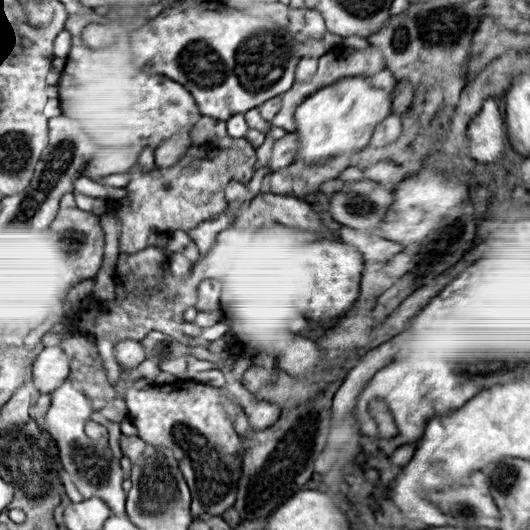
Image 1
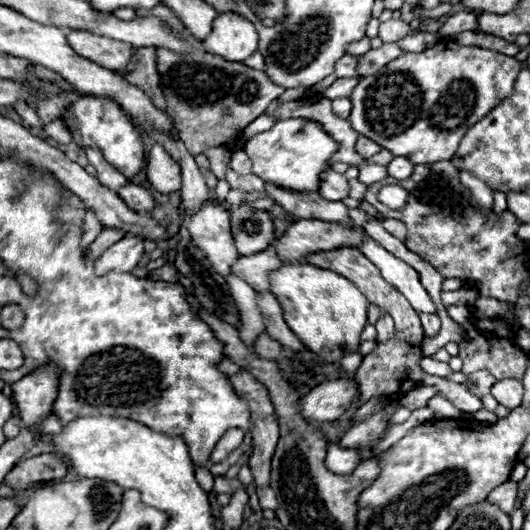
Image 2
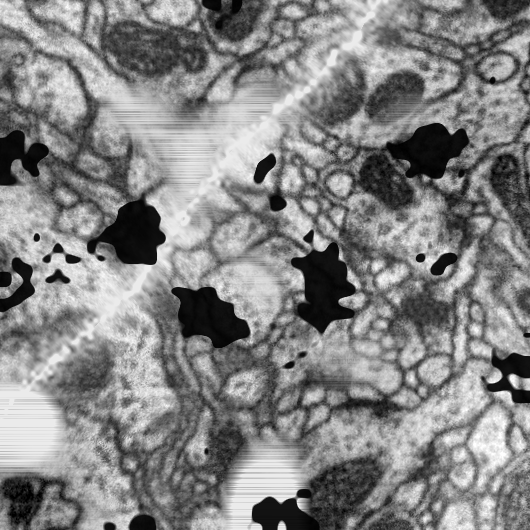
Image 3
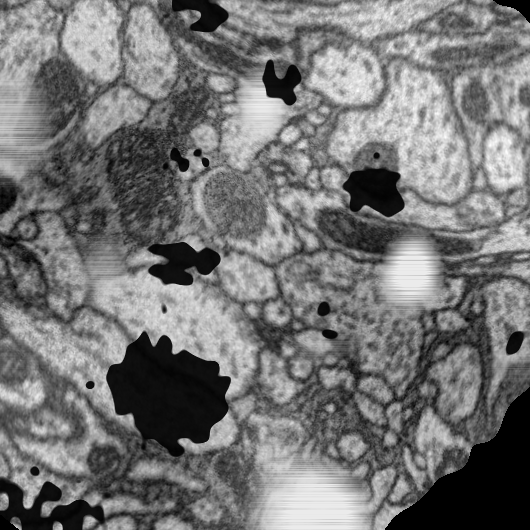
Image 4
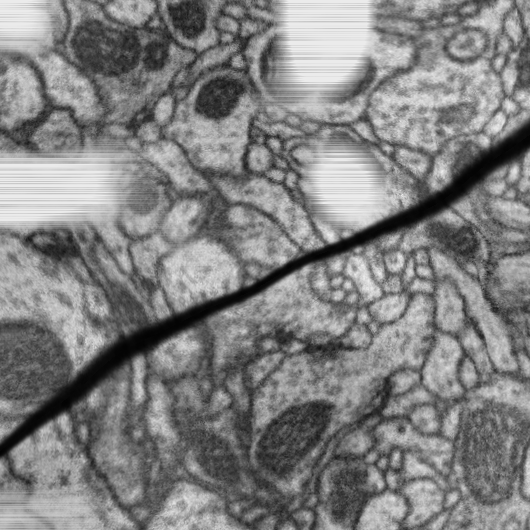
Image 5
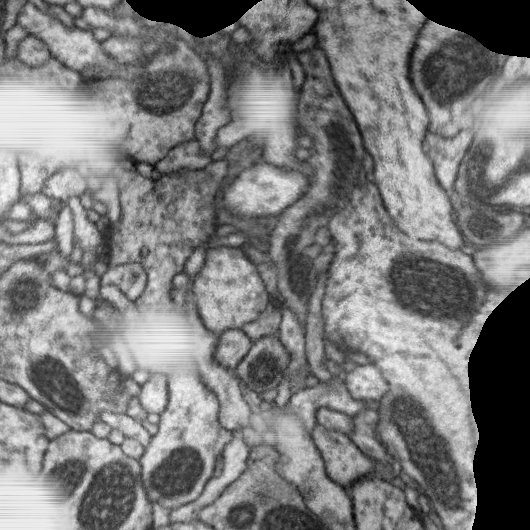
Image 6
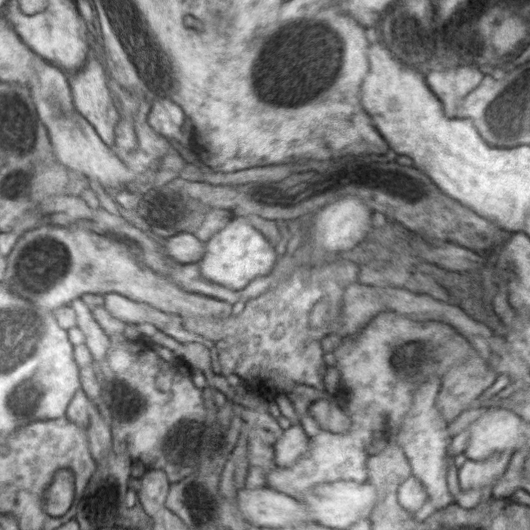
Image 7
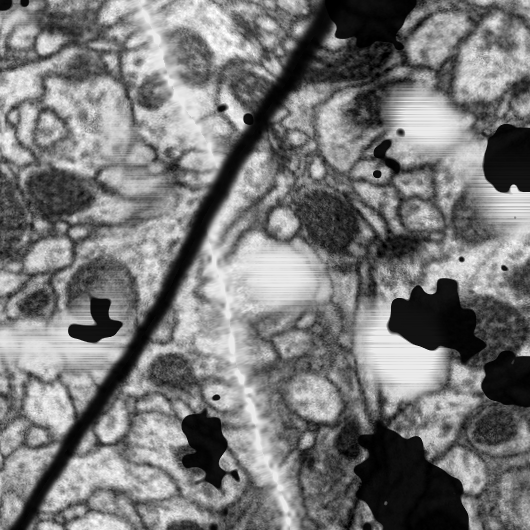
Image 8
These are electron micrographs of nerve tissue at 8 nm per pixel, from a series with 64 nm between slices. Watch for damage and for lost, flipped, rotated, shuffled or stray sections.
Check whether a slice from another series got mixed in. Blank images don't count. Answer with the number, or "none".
4

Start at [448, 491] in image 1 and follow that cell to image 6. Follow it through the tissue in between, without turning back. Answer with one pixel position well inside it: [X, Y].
[446, 157]

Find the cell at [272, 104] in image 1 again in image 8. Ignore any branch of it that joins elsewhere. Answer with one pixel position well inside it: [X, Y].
[220, 127]

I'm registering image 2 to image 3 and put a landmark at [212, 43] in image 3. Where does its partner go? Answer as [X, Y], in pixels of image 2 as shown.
[267, 77]

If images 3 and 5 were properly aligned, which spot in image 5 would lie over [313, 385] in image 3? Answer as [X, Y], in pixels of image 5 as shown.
[263, 338]

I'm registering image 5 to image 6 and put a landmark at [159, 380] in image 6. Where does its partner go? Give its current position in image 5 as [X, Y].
[259, 176]

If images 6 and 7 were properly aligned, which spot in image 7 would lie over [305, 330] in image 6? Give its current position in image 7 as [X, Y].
[205, 183]

